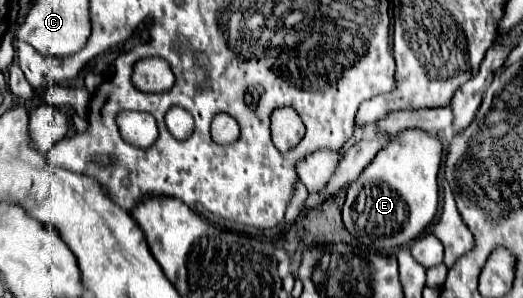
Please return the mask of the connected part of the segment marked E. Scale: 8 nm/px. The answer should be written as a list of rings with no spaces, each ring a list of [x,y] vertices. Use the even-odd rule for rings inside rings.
[[[410,129],[410,133],[398,135],[386,149],[380,149],[374,161],[360,173],[360,177],[348,185],[348,195],[342,207],[342,223],[346,231],[376,251],[390,251],[414,241],[434,219],[438,211],[438,169],[442,161],[442,143],[422,133],[420,129]]]

